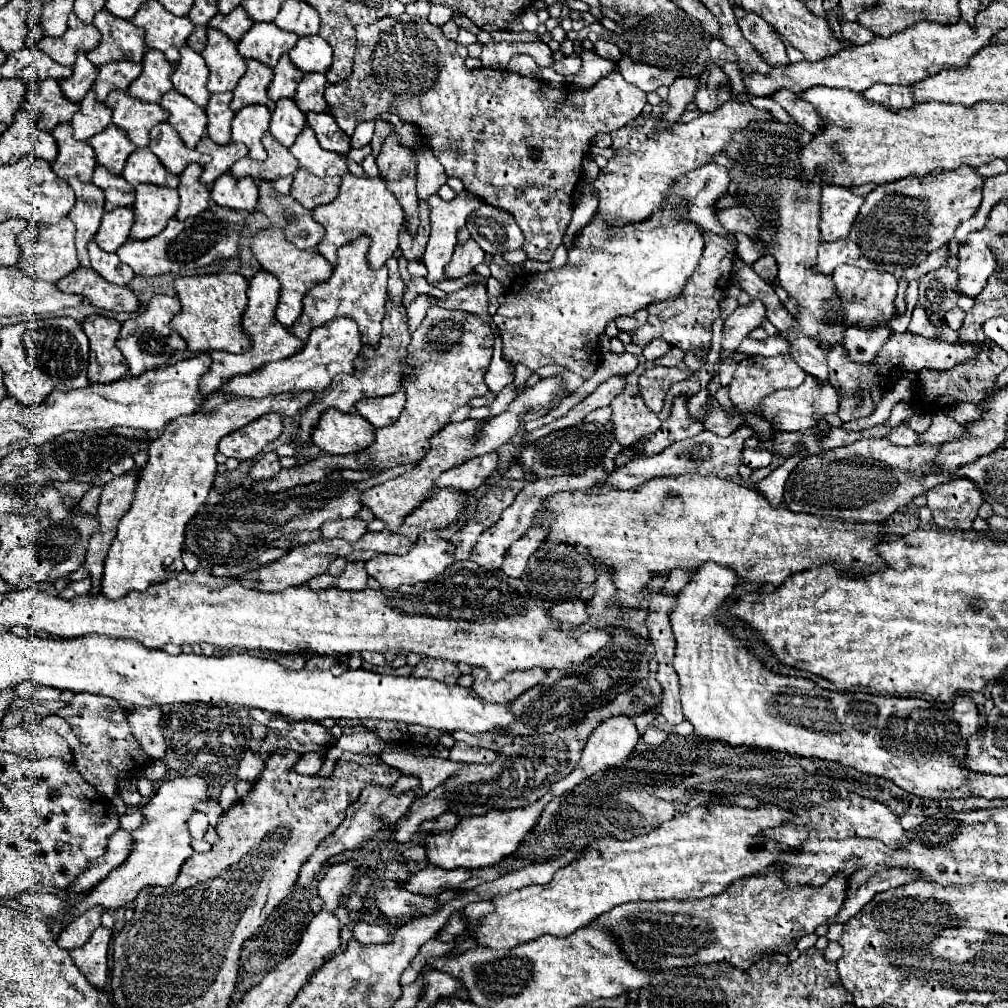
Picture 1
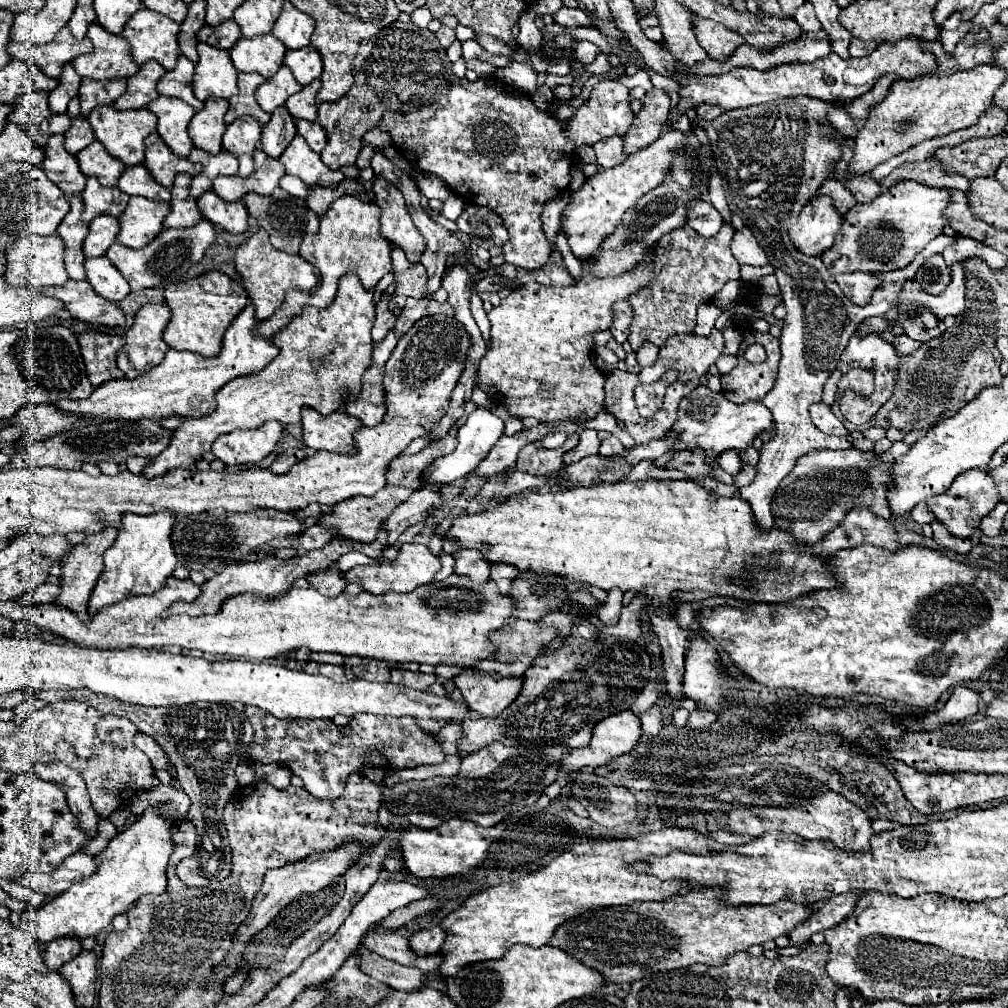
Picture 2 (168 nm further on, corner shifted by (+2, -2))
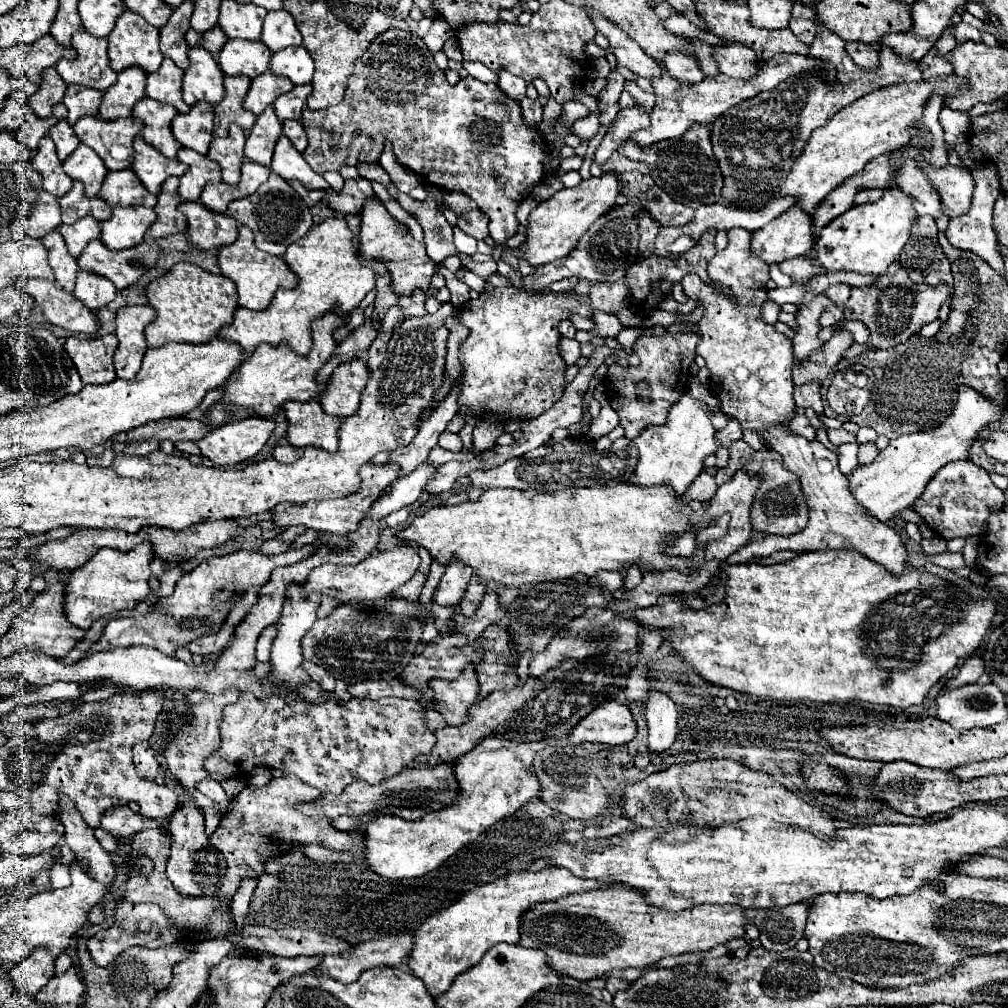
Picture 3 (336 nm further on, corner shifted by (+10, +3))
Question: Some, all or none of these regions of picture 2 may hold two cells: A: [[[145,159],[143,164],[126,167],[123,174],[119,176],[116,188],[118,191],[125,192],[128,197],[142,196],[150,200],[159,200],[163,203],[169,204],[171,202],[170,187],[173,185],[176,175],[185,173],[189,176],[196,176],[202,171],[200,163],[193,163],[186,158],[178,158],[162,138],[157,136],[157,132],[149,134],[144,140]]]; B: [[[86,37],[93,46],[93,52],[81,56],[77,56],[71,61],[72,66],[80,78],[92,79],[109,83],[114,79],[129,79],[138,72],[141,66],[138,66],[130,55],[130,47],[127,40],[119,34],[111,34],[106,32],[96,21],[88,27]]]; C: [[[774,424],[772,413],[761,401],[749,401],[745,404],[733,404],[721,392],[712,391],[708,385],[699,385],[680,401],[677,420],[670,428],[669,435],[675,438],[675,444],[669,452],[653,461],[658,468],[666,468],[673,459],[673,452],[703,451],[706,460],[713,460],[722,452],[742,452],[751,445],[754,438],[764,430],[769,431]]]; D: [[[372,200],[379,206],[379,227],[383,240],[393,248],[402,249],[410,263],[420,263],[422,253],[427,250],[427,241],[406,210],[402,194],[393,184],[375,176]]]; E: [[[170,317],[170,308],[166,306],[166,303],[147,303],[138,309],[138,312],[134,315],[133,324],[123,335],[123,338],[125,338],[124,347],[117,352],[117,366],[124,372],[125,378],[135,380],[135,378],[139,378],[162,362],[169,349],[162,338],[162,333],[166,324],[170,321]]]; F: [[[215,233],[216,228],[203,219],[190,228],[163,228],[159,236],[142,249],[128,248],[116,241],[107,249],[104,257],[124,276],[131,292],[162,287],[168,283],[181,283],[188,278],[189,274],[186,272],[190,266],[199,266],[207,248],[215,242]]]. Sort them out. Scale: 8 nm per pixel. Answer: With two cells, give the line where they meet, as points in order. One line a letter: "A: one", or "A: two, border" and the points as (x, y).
A: two, border (143, 164), (151, 177), (168, 189)
B: one
C: one
D: one
E: one
F: one

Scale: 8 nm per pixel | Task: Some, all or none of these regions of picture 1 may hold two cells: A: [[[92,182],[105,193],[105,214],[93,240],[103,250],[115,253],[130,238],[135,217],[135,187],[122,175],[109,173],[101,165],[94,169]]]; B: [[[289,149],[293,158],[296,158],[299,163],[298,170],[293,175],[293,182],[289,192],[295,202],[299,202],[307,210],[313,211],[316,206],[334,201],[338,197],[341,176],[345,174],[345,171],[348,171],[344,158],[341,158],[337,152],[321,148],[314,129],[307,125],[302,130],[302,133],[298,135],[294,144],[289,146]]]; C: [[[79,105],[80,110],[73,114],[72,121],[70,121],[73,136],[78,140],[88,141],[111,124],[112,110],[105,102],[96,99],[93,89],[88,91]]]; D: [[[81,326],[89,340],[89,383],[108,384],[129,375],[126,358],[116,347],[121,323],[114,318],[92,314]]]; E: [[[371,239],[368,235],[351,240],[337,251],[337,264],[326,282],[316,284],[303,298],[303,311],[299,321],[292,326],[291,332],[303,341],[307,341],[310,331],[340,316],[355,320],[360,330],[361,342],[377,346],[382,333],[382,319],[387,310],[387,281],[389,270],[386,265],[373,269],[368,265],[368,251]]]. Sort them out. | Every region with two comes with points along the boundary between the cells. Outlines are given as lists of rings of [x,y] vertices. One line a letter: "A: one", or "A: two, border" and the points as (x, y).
A: two, border (132, 207), (130, 205), (123, 205), (105, 212)
B: two, border (299, 167), (304, 167), (318, 176), (337, 174), (340, 177)
C: one
D: one
E: one

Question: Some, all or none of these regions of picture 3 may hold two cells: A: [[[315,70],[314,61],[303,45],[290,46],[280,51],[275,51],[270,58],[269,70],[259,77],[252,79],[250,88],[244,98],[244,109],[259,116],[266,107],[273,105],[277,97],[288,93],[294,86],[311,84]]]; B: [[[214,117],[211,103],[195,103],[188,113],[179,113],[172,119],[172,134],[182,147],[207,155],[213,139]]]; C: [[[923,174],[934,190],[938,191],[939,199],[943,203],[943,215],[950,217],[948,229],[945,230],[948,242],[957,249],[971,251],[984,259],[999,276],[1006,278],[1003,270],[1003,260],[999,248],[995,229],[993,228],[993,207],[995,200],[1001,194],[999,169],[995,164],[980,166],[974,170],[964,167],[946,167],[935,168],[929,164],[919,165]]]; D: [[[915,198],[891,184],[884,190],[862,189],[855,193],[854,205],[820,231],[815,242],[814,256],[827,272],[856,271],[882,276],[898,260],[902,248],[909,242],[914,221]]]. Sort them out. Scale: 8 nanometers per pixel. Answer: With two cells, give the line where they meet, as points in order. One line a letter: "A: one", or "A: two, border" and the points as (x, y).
A: two, border (269, 70), (278, 75), (285, 76), (294, 85)
B: one
C: two, border (971, 170), (974, 187), (969, 208), (962, 214), (950, 218)
D: two, border (883, 190), (881, 196), (872, 202), (854, 204)

